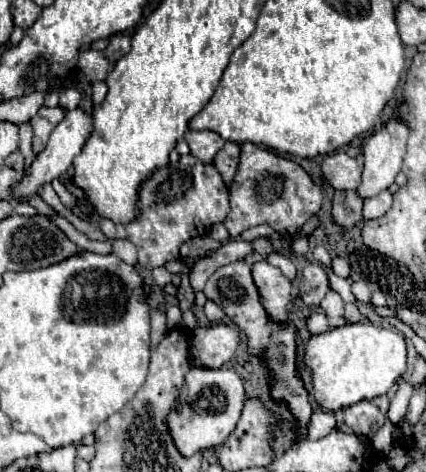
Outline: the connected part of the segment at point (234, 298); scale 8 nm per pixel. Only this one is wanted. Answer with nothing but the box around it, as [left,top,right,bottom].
[204,260,312,438]

